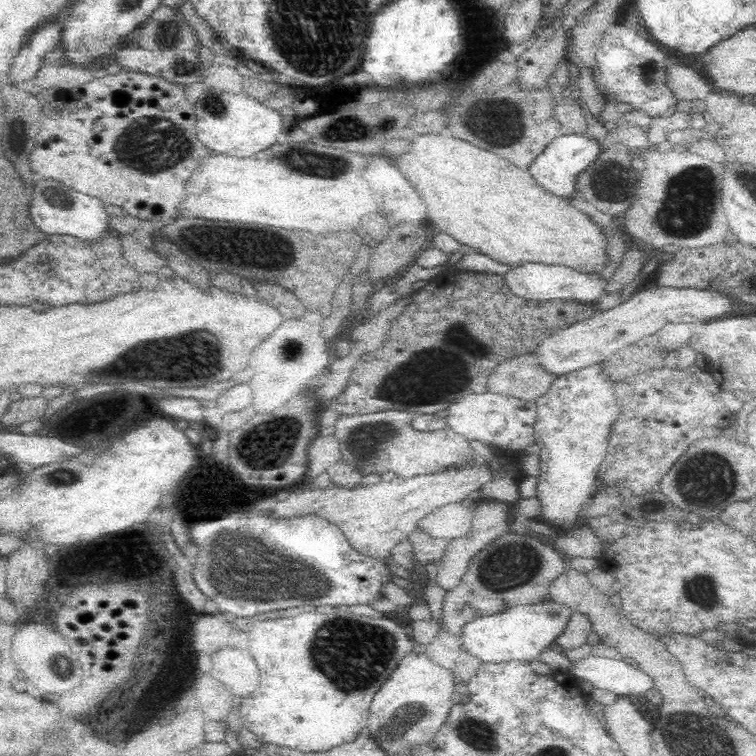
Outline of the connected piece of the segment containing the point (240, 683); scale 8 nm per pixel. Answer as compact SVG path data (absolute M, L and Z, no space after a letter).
M224 646L212 654L212 676L228 684L234 694L248 694L258 686L260 674L250 650Z

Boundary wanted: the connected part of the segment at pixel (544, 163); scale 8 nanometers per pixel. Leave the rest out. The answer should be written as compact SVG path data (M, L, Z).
M568 132L552 139L552 142L539 154L529 168L531 175L548 192L569 200L578 196L578 175L590 167L598 158L602 146L596 138L590 137L591 133Z

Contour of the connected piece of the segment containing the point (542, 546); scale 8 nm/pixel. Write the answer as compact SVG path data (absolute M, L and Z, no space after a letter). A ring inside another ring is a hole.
M511 529L506 530L474 553L474 556L470 556L460 582L446 590L442 601L442 619L439 622L441 628L462 640L466 624L482 614L492 614L512 604L548 599L548 582L567 566L567 557L537 534L529 531L518 534Z

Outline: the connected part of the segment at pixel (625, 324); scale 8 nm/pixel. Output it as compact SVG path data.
M675 286L658 287L656 290L644 289L634 292L629 300L602 311L602 314L596 313L596 318L592 316L588 318L580 318L568 326L562 326L552 330L548 335L543 335L541 342L537 343L532 352L528 352L530 356L535 356L538 365L542 367L547 374L569 374L570 372L580 370L586 366L602 366L604 373L614 383L624 378L620 376L631 376L642 370L654 370L654 368L662 368L668 353L660 348L660 342L657 339L658 329L666 322L698 322L700 320L710 320L710 318L718 318L724 314L736 313L740 308L736 308L740 304L734 303L731 298L722 293L711 290L698 290L697 288L676 288Z

